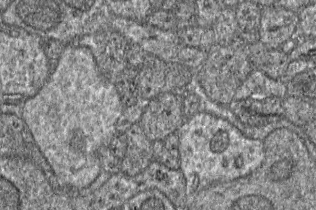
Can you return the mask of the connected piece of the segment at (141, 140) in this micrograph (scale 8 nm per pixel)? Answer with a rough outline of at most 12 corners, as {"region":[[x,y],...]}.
{"region":[[140,123],[125,134],[120,172],[135,176],[153,161]]}

